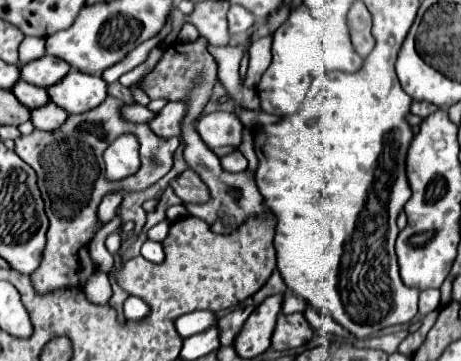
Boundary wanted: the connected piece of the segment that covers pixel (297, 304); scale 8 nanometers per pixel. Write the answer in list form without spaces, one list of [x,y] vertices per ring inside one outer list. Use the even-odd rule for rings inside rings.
[[[293,293],[285,295],[285,303],[283,303],[283,313],[297,313],[297,311],[305,311],[305,301]]]

